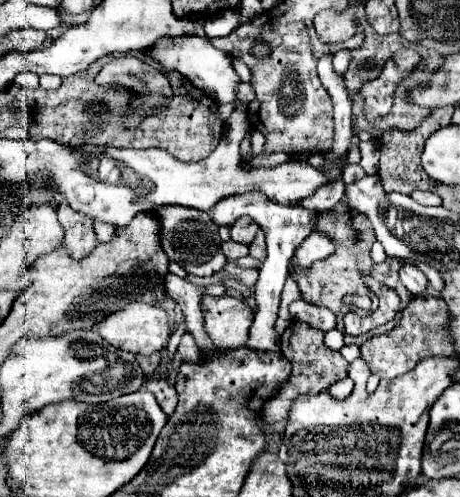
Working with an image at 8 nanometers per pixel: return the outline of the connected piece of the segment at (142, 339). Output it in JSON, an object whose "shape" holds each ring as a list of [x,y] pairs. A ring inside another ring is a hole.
{"shape":[[[130,302],[126,304],[126,308],[102,318],[100,322],[94,324],[94,330],[112,346],[118,346],[126,352],[132,354],[154,354],[160,352],[168,340],[170,340],[170,322],[168,322],[168,314],[154,304],[146,304],[146,302]]]}

